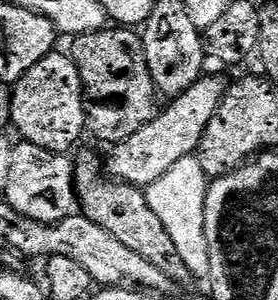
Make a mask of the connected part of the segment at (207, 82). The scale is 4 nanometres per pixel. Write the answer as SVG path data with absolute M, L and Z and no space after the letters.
M208 73L201 77L197 83L190 85L190 89L175 96L169 102L172 104L165 111L163 108L155 119L142 125L142 129L138 129L138 133L126 137L111 148L111 174L119 182L130 183L133 187L147 189L182 158L195 156L204 136L206 125L210 125L210 117L214 117L225 90L226 83L220 79L215 79L211 73Z

